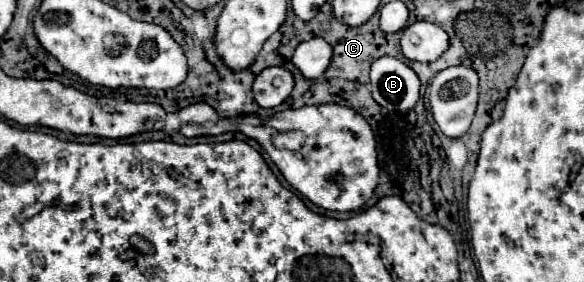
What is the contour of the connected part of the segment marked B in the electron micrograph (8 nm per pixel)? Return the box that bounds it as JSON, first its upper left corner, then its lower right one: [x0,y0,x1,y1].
[371,56,421,112]

